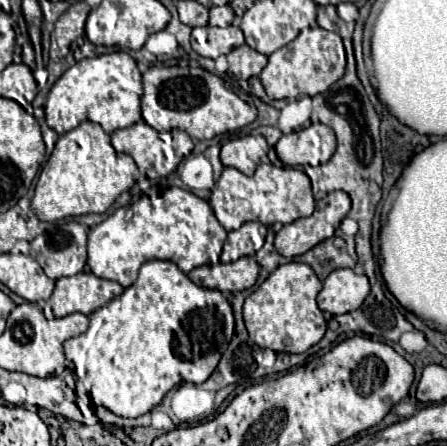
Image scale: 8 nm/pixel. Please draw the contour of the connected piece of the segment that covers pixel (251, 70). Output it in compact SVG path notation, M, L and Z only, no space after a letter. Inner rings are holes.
M247 44L231 50L227 54L227 60L229 60L229 72L237 80L249 80L251 76L259 76L267 64L267 56L259 54L257 50L249 48Z

